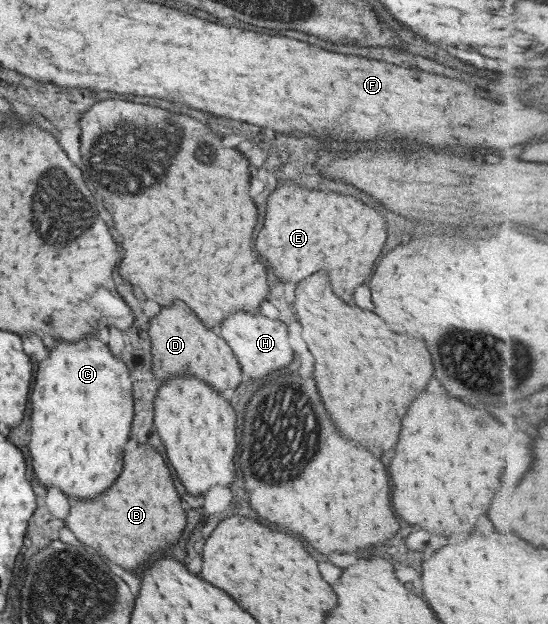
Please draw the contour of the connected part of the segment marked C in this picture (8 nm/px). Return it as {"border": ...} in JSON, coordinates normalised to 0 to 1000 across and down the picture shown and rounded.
{"border":[[[159,537],[139,550],[106,550],[69,588],[55,646],[57,705],[51,716],[69,771],[82,782],[93,777],[117,793],[144,800],[179,796],[201,784],[223,755],[226,713],[239,700],[245,671],[243,611],[224,577],[204,571],[201,558],[173,537]]]}

